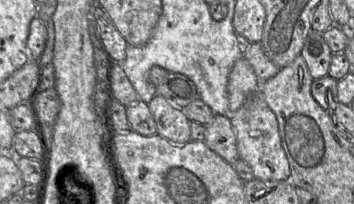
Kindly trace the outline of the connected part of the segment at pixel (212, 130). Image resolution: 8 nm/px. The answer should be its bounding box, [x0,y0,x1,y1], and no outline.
[205,114,239,164]

